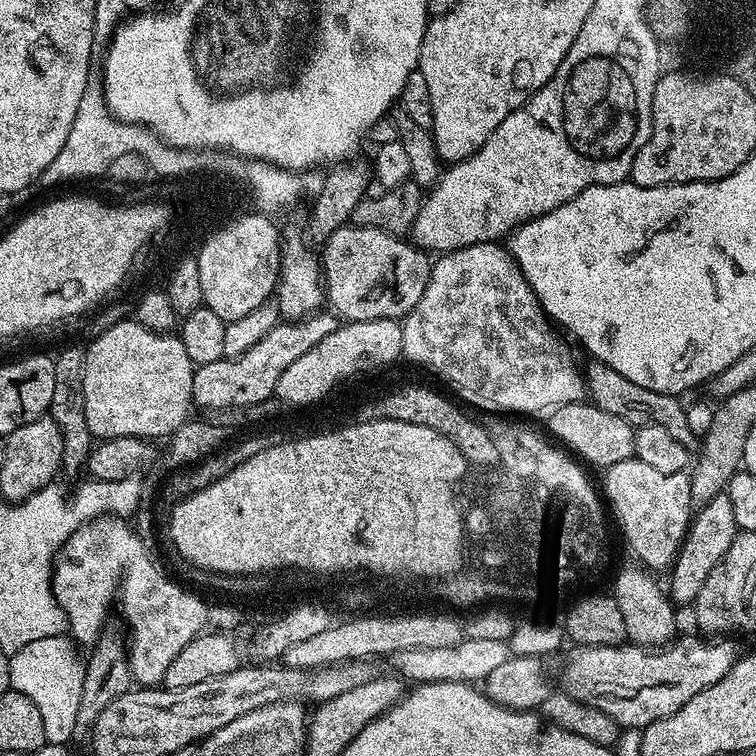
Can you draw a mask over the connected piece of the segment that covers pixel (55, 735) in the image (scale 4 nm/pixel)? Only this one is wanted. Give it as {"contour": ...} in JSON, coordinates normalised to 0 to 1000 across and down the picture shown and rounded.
{"contour":[[[89,840],[67,841],[66,844],[49,844],[29,854],[29,860],[15,864],[11,870],[13,881],[12,911],[24,918],[34,918],[45,934],[50,934],[50,944],[56,944],[56,966],[61,966],[61,980],[66,984],[91,983],[90,978],[101,968],[101,951],[103,950],[103,927],[108,923],[108,902],[111,901],[112,874],[104,868],[102,853]]]}

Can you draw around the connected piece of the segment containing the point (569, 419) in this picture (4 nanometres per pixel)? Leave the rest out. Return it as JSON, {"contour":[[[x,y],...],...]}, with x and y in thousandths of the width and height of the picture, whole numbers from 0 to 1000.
{"contour":[[[786,533],[745,534],[729,541],[724,546],[722,554],[725,554],[726,569],[737,577],[734,581],[753,599],[766,604],[774,615],[790,614],[790,620],[798,622],[812,616],[812,611],[835,608],[841,602],[839,595],[841,566],[839,562],[812,548],[802,548],[802,542],[796,542]]]}

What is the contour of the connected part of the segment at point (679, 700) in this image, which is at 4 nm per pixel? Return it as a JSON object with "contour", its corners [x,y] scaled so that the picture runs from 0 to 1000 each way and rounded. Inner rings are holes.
{"contour":[[[901,840],[872,860],[835,849],[790,857],[763,856],[746,884],[745,914],[765,923],[765,929],[775,929],[775,934],[796,939],[796,944],[807,944],[821,964],[851,966],[870,950],[902,939],[918,918],[929,918],[934,907],[944,907],[974,878],[976,861],[968,848],[972,845],[919,840]]]}

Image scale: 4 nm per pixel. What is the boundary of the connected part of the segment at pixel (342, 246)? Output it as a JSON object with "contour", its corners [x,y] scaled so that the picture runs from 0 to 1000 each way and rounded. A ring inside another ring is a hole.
{"contour":[[[460,294],[426,324],[427,390],[433,406],[455,426],[529,423],[553,405],[571,352],[567,335],[538,316]]]}

